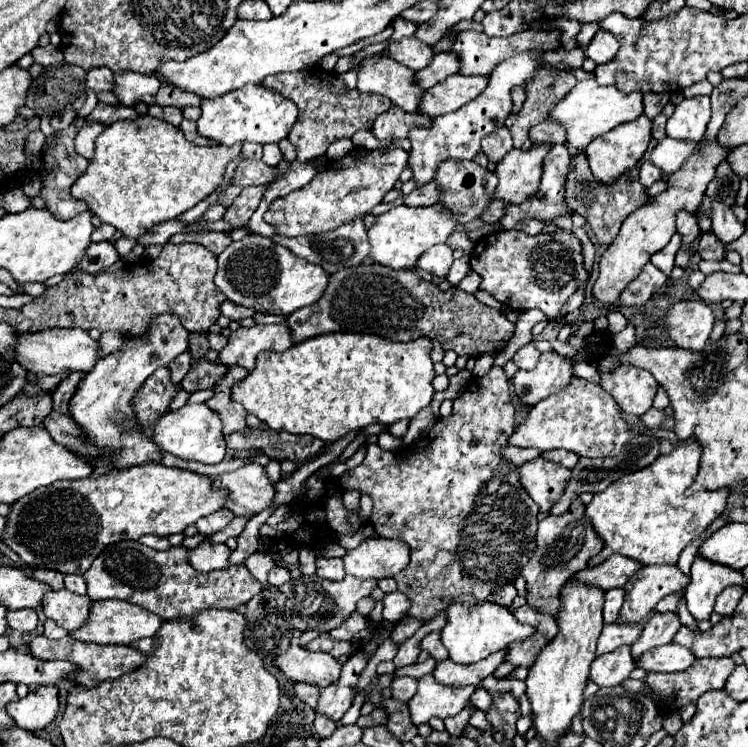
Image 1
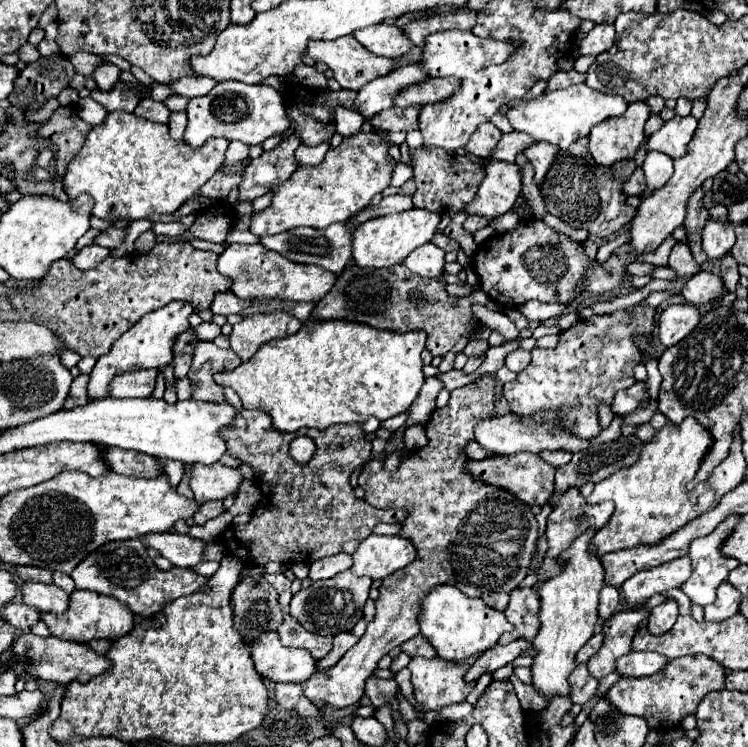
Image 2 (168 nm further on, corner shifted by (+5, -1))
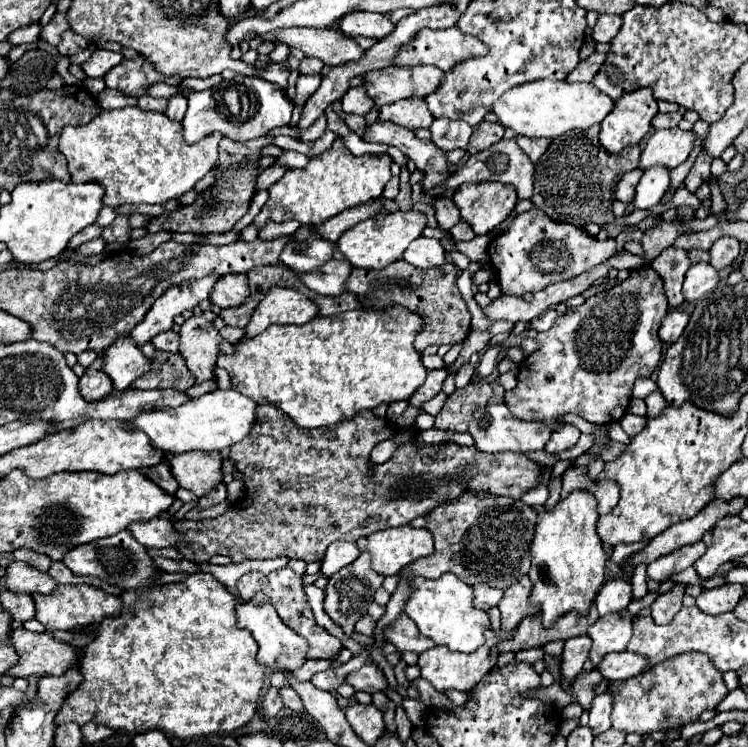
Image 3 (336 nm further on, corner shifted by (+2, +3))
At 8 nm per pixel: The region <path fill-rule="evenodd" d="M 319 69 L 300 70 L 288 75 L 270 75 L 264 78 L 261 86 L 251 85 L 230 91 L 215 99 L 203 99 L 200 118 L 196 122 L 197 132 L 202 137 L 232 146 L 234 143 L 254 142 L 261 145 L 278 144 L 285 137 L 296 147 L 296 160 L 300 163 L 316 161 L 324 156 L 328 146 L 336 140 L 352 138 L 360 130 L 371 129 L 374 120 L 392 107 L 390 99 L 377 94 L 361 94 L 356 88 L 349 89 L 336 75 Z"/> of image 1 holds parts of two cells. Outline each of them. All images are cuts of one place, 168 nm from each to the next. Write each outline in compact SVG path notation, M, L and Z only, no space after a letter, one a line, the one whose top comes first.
M314 68L288 75L270 75L261 84L266 90L281 93L298 107L298 118L287 138L296 147L296 160L300 163L324 156L328 146L336 140L350 139L357 131L371 129L374 120L393 105L382 95L361 94L356 88L349 89L336 74Z
M248 86L230 91L215 99L203 99L200 118L196 122L197 132L202 137L232 146L234 143L254 142L261 145L278 144L288 137L298 118L298 107L277 91L269 91L262 86Z

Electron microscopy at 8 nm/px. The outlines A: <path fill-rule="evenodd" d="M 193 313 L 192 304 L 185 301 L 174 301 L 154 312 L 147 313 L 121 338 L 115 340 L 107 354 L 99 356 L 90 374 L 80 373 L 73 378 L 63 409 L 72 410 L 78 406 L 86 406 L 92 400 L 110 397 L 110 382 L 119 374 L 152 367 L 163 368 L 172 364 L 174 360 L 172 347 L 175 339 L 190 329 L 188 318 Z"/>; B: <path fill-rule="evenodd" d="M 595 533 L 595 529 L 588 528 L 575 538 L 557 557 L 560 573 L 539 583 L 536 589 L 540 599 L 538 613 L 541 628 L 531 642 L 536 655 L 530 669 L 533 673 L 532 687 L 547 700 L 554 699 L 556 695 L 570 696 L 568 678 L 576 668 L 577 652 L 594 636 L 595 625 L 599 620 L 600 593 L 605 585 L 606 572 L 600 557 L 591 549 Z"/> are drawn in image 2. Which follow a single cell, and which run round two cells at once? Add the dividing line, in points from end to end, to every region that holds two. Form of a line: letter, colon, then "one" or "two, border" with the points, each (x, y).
A: two, border (88, 374), (87, 394), (92, 399)
B: one

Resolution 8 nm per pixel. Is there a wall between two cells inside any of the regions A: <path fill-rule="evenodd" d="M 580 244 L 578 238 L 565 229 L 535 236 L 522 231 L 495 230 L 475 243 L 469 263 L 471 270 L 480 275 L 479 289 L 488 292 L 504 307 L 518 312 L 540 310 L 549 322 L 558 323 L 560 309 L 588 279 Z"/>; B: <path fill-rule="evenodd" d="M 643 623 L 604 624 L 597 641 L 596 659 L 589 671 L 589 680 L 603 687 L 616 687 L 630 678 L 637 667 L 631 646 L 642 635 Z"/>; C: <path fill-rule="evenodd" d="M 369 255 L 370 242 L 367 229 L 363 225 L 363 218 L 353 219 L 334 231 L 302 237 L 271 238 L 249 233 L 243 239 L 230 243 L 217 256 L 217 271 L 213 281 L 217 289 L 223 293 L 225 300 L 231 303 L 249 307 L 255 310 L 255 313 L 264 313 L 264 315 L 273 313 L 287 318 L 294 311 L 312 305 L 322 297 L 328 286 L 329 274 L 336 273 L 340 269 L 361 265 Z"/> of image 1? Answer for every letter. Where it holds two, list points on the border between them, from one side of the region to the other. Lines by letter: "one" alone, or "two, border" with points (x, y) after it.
A: one
B: two, border (630, 646), (623, 644), (610, 652), (603, 652), (597, 655)
C: two, border (273, 238), (275, 242), (287, 247), (302, 258), (319, 264), (329, 273)

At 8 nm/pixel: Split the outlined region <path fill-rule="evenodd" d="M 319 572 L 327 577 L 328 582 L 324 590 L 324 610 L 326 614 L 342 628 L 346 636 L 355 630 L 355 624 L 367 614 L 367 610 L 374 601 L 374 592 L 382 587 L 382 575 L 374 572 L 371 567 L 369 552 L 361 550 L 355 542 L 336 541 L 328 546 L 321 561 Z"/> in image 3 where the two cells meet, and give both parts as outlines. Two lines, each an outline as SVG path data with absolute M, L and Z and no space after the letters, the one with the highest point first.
M333 542L326 550L319 572L322 572L321 574L324 574L324 577L330 577L339 572L344 566L352 564L360 553L361 550L356 546L355 542Z
M361 552L358 558L344 566L336 574L327 577L328 582L326 590L324 590L324 610L326 614L342 628L343 633L346 636L350 636L350 632L355 630L355 624L367 614L367 610L374 601L374 592L382 587L383 580L385 579L382 575L374 572L371 567L371 557L369 552Z

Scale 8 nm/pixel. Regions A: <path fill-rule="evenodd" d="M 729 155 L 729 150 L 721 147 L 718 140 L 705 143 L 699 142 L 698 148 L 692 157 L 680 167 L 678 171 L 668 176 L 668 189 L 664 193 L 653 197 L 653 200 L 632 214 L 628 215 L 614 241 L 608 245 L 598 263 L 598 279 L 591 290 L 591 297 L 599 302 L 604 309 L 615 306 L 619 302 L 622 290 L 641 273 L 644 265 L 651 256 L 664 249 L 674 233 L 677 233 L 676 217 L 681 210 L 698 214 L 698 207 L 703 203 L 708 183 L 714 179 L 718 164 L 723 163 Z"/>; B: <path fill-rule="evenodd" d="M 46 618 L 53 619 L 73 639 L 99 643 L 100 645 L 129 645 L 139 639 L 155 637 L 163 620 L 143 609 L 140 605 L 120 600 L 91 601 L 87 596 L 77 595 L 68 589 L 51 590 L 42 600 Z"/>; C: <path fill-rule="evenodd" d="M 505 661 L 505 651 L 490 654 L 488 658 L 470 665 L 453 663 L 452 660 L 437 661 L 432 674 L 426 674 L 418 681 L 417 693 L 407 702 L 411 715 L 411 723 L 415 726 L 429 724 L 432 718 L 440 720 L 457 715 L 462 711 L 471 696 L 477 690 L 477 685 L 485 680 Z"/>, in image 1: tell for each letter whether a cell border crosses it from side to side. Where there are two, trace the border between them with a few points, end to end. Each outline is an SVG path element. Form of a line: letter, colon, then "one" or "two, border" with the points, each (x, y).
A: one
B: two, border (92, 601), (87, 619), (76, 630), (68, 633)
C: two, border (432, 674), (438, 682), (450, 686), (473, 685), (476, 687)

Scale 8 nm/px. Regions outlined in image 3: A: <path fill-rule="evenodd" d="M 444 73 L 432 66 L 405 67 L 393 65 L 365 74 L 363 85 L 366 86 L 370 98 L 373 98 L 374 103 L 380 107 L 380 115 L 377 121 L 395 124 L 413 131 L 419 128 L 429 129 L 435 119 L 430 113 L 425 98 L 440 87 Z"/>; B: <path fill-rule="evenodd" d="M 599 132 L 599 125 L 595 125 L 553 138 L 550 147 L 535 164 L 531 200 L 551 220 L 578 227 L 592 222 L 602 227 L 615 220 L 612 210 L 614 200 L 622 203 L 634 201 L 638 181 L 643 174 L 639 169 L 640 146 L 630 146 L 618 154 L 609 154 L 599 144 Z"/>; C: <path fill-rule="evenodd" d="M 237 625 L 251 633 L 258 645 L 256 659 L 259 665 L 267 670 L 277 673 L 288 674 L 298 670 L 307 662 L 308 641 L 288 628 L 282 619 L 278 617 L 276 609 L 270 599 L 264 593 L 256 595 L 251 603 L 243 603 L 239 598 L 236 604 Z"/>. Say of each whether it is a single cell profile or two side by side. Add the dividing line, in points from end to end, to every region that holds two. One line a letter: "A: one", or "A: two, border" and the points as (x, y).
A: two, border (424, 99), (413, 96), (411, 98), (398, 99), (380, 107)
B: two, border (638, 168), (631, 169), (617, 182), (613, 191), (615, 199)
C: one

